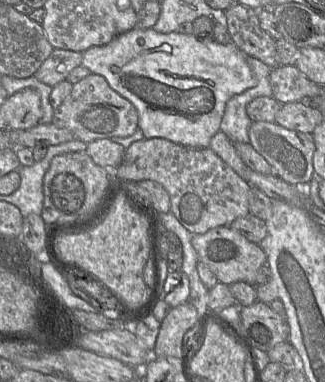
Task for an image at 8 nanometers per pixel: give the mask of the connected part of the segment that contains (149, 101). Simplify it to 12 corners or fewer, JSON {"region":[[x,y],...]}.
{"region":[[134,28],[82,54],[145,138],[209,148],[257,84],[233,42]]}

